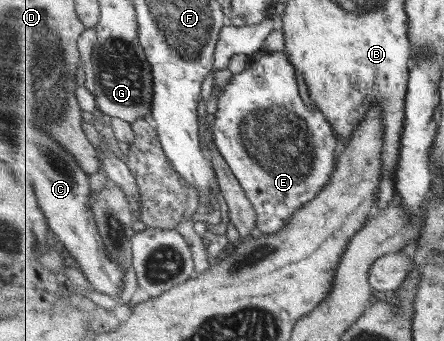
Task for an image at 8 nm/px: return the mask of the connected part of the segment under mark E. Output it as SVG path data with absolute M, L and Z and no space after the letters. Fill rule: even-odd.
M269 51L255 63L249 59L250 56L246 68L233 75L231 83L218 98L213 140L257 211L259 234L266 236L278 234L282 228L289 226L297 211L326 189L338 163L335 161L335 149L339 145L339 137L325 115L317 107L315 110L309 109L301 99L301 87L295 77L296 68L285 51Z

